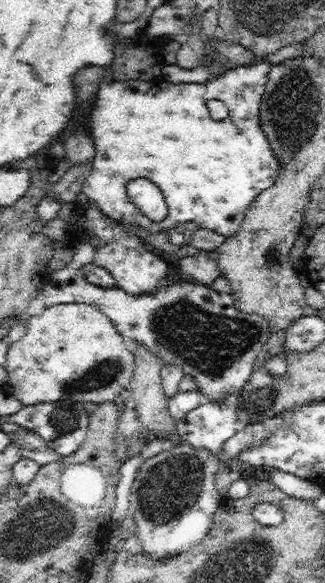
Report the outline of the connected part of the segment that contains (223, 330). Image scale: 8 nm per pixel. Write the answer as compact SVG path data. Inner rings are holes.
M96 239L80 244L74 251L72 260L54 271L48 281L43 283L42 291L45 307L59 304L85 303L101 310L113 322L118 334L127 336L137 343L142 343L147 351L162 359L162 363L175 363L184 369L185 375L191 375L196 381L198 390L206 401L221 401L225 395L237 393L247 383L253 373L257 354L271 337L269 322L260 315L239 311L232 300L229 291L219 293L212 286L183 282L173 284L171 281L162 283L159 288L148 294L131 295L125 290L104 288L88 282L81 268L91 261L96 250Z

